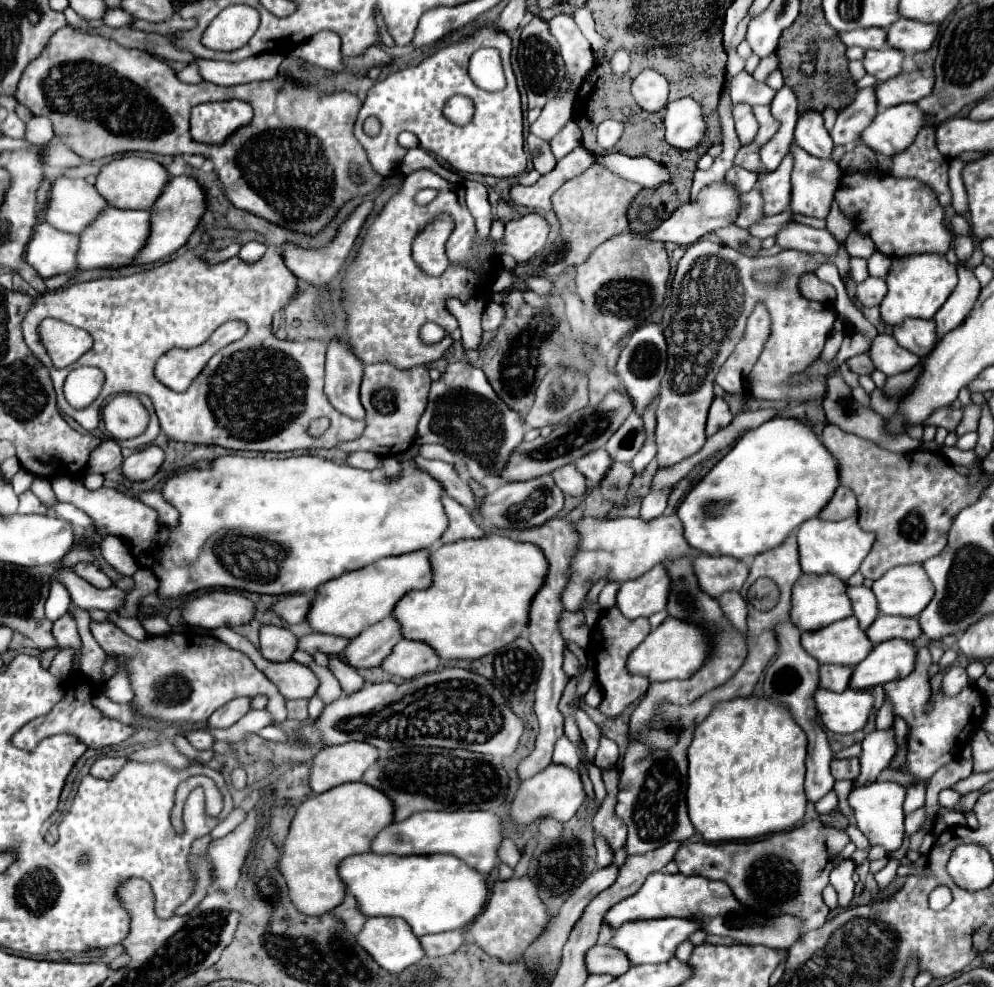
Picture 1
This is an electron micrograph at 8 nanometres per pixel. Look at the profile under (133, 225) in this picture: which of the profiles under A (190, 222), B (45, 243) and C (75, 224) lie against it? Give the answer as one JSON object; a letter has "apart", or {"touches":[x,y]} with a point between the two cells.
{"A":{"touches":[146,239]},"B":{"touches":[76,251]},"C":{"touches":[92,221]}}

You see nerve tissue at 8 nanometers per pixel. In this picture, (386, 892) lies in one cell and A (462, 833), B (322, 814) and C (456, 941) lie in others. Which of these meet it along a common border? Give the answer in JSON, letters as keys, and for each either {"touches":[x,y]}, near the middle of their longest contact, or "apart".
{"A":{"touches":[432,852]},"B":{"touches":[337,869]},"C":{"touches":[441,931]}}

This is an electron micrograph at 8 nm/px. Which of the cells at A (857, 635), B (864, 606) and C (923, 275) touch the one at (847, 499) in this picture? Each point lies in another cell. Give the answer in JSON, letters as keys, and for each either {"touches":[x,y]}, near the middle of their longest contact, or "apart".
{"A":"apart","B":"apart","C":"apart"}

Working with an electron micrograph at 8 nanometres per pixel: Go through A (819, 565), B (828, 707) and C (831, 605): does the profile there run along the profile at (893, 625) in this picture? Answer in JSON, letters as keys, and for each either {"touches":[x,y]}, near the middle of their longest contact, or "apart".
{"A":"apart","B":"apart","C":"apart"}

